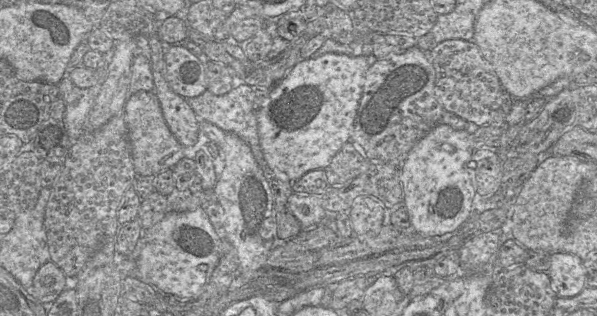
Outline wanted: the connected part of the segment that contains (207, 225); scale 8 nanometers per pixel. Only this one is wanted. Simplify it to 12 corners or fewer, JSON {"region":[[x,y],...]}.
{"region":[[201,207],[144,230],[137,276],[198,298],[219,260]]}

